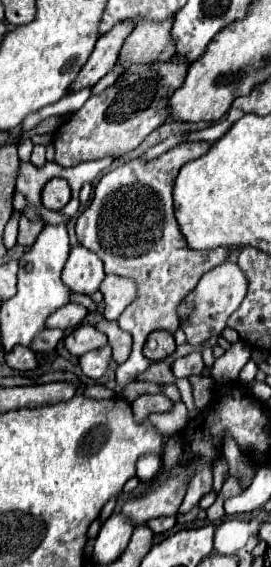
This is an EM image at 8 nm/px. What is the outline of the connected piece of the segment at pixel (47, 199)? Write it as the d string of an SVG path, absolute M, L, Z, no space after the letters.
M52 178L42 190L42 204L48 210L62 210L70 202L70 186L64 178Z

